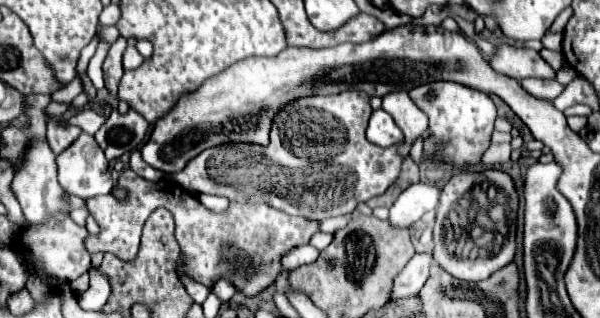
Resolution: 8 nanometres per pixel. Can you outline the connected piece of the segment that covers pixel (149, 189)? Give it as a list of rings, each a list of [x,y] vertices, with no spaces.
[[[131,169],[123,171],[119,177],[119,187],[129,191],[125,205],[119,205],[115,197],[99,195],[87,199],[87,209],[99,223],[101,233],[87,239],[87,251],[93,253],[115,253],[121,259],[135,259],[141,245],[141,229],[149,213],[157,207],[165,207],[173,213],[175,239],[181,253],[185,255],[185,271],[207,287],[213,287],[217,277],[229,279],[247,297],[257,295],[279,275],[279,259],[285,249],[305,245],[317,233],[319,223],[307,221],[303,217],[289,217],[267,205],[239,205],[231,203],[223,215],[207,211],[189,191],[181,189],[173,179],[163,177],[161,181],[145,181]]]

